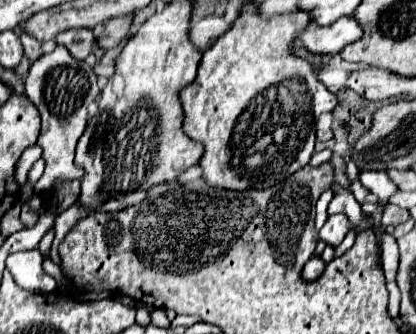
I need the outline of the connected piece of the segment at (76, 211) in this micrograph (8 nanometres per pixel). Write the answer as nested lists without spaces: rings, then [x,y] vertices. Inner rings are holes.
[[[75,203],[66,211],[58,214],[55,218],[55,237],[50,249],[50,256],[53,262],[60,266],[60,259],[58,255],[58,247],[61,241],[69,230],[77,223],[77,221],[88,214],[88,209],[83,209],[79,203]]]

